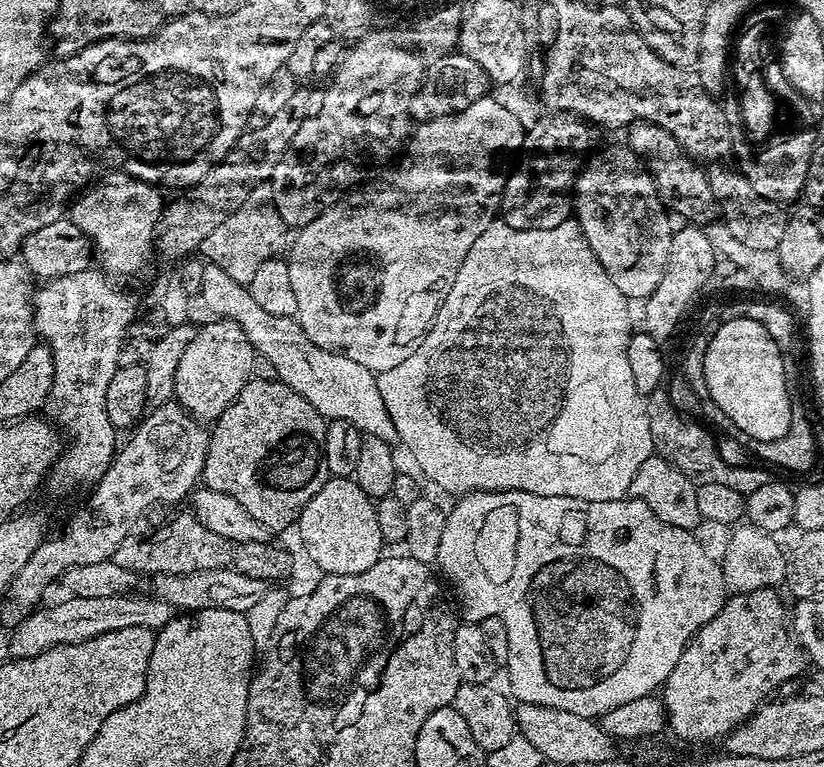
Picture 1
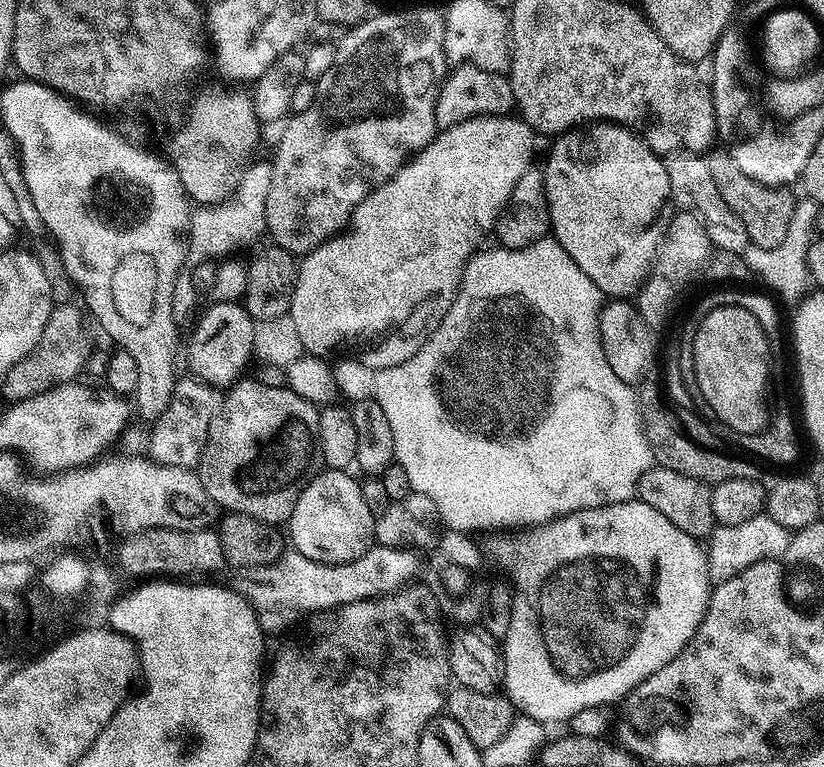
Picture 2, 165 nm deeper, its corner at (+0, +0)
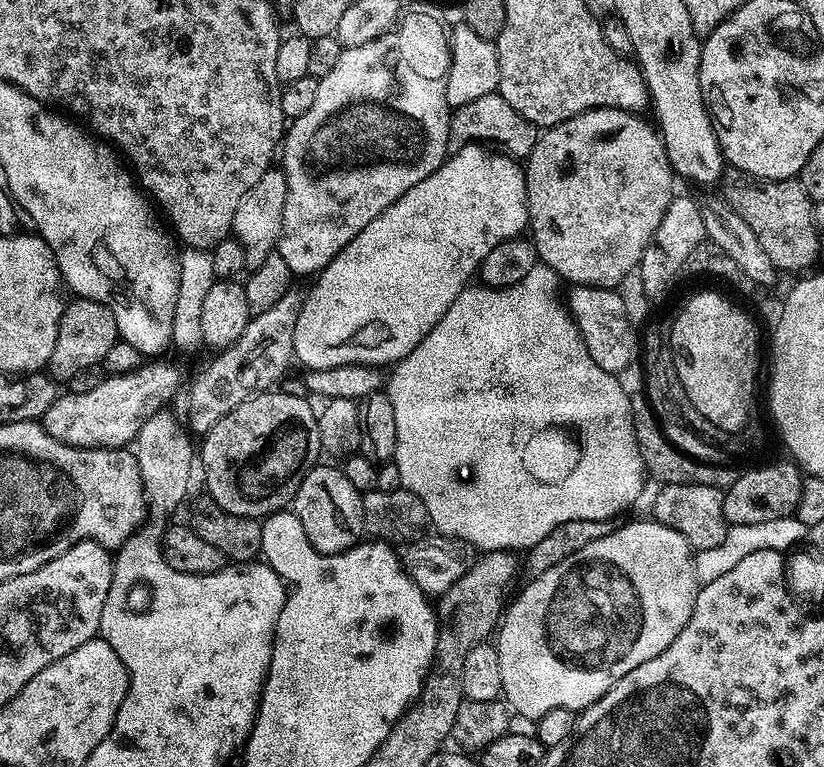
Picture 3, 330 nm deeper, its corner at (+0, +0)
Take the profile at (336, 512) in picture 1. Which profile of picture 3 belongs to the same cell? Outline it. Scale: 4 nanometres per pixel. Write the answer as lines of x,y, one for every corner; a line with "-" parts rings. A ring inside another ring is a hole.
321,463
310,470
298,486
296,497
292,499
291,511
296,513
298,522
302,522
302,530
306,530
306,538
320,552
334,554
346,552
355,544
361,543
364,531
364,511
362,510
362,494
350,486
350,478
339,467

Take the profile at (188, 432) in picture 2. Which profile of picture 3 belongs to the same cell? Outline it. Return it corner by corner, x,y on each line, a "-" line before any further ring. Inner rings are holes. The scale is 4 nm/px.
296,286
289,288
286,294
282,294
282,298
275,306
270,306
270,310
262,310
262,314
253,316
249,320
246,330
242,330
240,337
229,348
219,349
213,355
216,357
193,378
192,385
188,388
186,427
189,433
200,438
207,436
208,431
219,420
226,418
226,414
230,414
230,410
234,410
242,402
250,399
251,396
275,389
279,385
280,380
291,369
288,367
294,364
294,326
298,326
298,314
302,310
305,297
305,293
299,292
298,288

